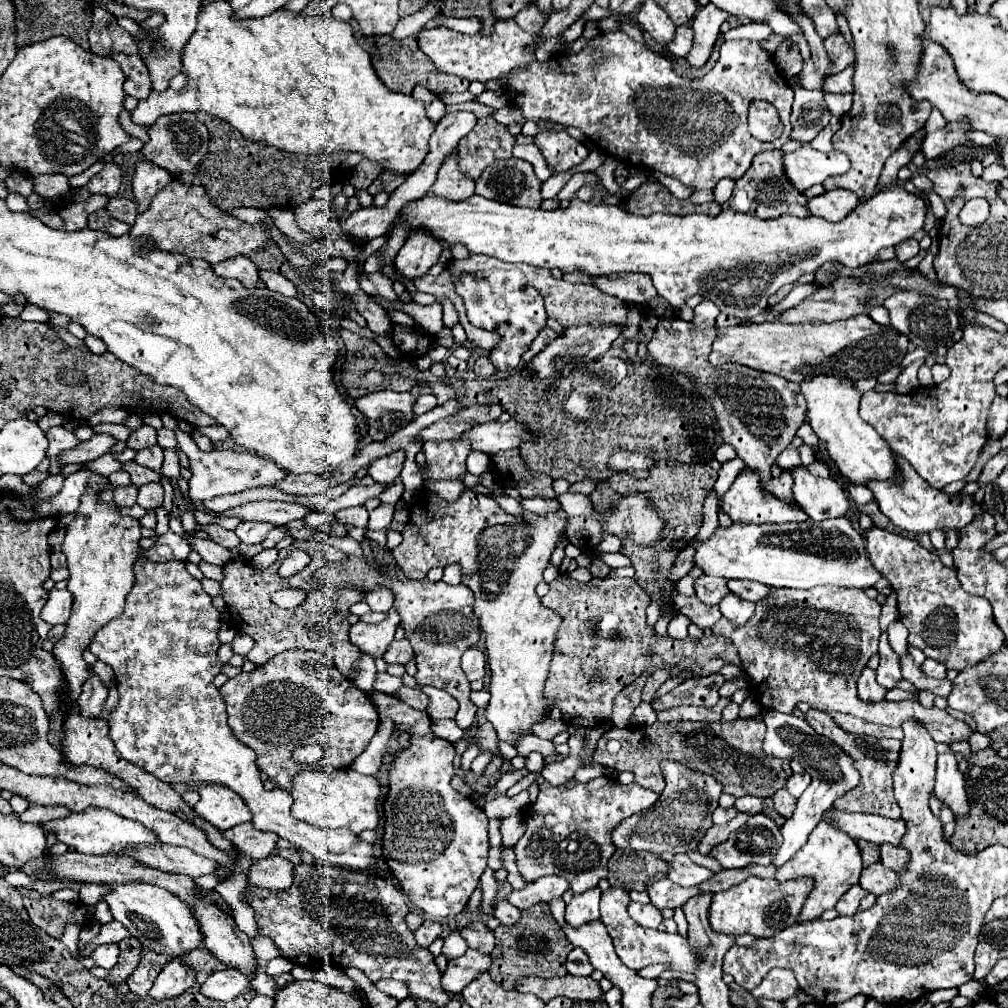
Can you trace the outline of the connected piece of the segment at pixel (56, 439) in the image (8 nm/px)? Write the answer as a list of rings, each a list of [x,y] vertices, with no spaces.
[[[54,426],[50,428],[50,432],[46,434],[48,436],[48,442],[50,442],[50,448],[48,448],[48,460],[50,460],[50,474],[60,474],[60,470],[64,468],[60,460],[60,454],[64,450],[70,450],[70,448],[76,448],[80,444],[80,440],[74,436],[72,430],[66,430],[64,426]]]

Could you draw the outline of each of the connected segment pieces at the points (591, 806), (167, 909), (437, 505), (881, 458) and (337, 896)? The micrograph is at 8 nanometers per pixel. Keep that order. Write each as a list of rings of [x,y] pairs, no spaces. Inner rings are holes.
[[[598,776],[586,784],[568,780],[562,786],[550,786],[542,782],[538,788],[538,800],[530,804],[528,830],[514,846],[518,870],[526,882],[548,874],[564,876],[574,894],[598,886],[598,882],[606,878],[608,858],[616,850],[614,844],[610,844],[610,828],[626,816],[650,808],[660,798],[658,792],[646,790],[636,782],[620,784],[612,776]]]
[[[108,884],[112,892],[104,898],[110,906],[110,912],[116,920],[120,920],[128,932],[140,940],[142,946],[168,956],[170,960],[182,954],[188,954],[196,948],[202,948],[204,936],[200,932],[198,920],[194,918],[190,906],[182,902],[178,896],[162,890],[152,888],[150,884]]]
[[[466,490],[456,504],[444,504],[438,496],[424,492],[418,506],[424,512],[412,512],[410,520],[402,532],[404,540],[400,546],[392,550],[394,560],[410,580],[426,578],[432,566],[450,566],[458,564],[464,578],[462,584],[468,586],[474,594],[474,614],[480,622],[480,628],[486,634],[486,656],[490,664],[490,702],[486,706],[486,720],[498,732],[498,740],[516,746],[520,736],[532,734],[532,726],[544,722],[550,714],[550,704],[544,698],[544,680],[548,676],[550,654],[554,648],[554,636],[558,632],[558,616],[550,612],[550,608],[542,606],[540,598],[536,596],[536,586],[542,582],[542,574],[550,562],[550,554],[562,540],[568,514],[564,510],[550,512],[550,514],[534,514],[534,512],[520,512],[508,514],[498,506],[496,500],[484,494],[474,494]]]
[[[818,374],[806,378],[800,384],[800,392],[806,398],[806,416],[812,430],[826,444],[830,458],[840,468],[840,474],[854,484],[866,484],[868,480],[886,480],[896,476],[894,452],[878,432],[858,416],[862,394],[856,390],[852,380],[840,376]]]
[[[300,864],[294,868],[292,886],[278,896],[248,892],[246,900],[256,912],[258,930],[268,936],[282,956],[306,968],[338,966],[358,968],[372,984],[378,980],[404,982],[410,994],[444,1006],[452,996],[440,986],[434,956],[420,948],[404,916],[408,904],[402,890],[390,878],[338,868],[332,864]]]

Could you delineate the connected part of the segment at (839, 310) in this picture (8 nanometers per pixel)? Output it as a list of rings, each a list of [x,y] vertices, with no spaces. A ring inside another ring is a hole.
[[[836,278],[830,286],[816,290],[812,296],[808,296],[804,302],[800,302],[798,306],[786,310],[780,314],[780,320],[786,324],[820,324],[820,322],[836,322],[842,318],[850,318],[856,314],[868,314],[872,308],[882,306],[882,300],[886,300],[886,296],[890,296],[890,288],[862,288],[858,282],[854,282],[852,278]],[[868,294],[874,294],[874,298],[868,298]]]

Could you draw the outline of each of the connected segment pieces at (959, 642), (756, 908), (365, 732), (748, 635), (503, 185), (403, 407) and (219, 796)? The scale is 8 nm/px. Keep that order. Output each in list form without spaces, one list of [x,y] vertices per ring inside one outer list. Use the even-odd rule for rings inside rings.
[[[876,526],[866,530],[864,538],[872,566],[888,578],[898,596],[898,620],[908,628],[910,646],[920,648],[926,658],[960,672],[994,654],[1004,644],[1004,634],[994,624],[990,602],[964,592],[956,572],[944,566],[934,552],[922,548],[914,538],[902,538]]]
[[[748,876],[744,882],[724,890],[716,892],[712,896],[708,922],[714,932],[720,934],[752,934],[754,938],[770,938],[772,934],[794,926],[798,912],[810,894],[810,888],[814,886],[812,880],[798,878],[790,882],[776,882],[776,880],[764,880],[758,876]]]
[[[282,652],[274,660],[268,660],[262,666],[256,666],[252,672],[242,672],[236,678],[230,678],[222,688],[220,694],[224,696],[226,710],[228,710],[228,724],[238,740],[248,744],[258,760],[258,768],[276,782],[278,788],[290,790],[290,780],[298,770],[306,770],[306,766],[294,762],[292,750],[296,744],[320,744],[324,750],[322,764],[330,764],[334,768],[348,768],[354,758],[358,758],[370,738],[378,730],[378,712],[370,704],[366,692],[358,690],[346,676],[342,676],[336,666],[316,652]],[[302,664],[316,664],[314,670],[304,670]]]
[[[812,588],[812,590],[772,590],[772,594],[766,600],[760,600],[756,604],[754,616],[742,624],[732,626],[726,618],[718,620],[712,626],[712,632],[718,636],[726,636],[740,652],[742,668],[744,672],[754,680],[760,692],[760,704],[764,708],[774,708],[778,712],[790,714],[792,708],[798,702],[808,702],[812,708],[818,710],[836,710],[844,714],[858,716],[866,722],[880,724],[880,726],[902,726],[904,720],[916,720],[924,724],[924,728],[930,732],[934,742],[956,742],[956,740],[968,740],[972,736],[972,730],[948,716],[944,710],[938,708],[924,708],[918,700],[904,700],[900,702],[882,700],[877,703],[862,702],[856,694],[856,680],[866,668],[866,662],[870,656],[878,652],[878,636],[880,636],[880,604],[864,594],[864,590],[856,588]]]
[[[510,158],[498,160],[498,164],[492,164],[482,172],[476,180],[476,194],[514,206],[540,208],[540,186],[542,182],[536,178],[530,162]]]
[[[374,392],[354,400],[354,406],[368,418],[372,440],[384,440],[414,420],[414,396],[410,392]]]
[[[206,784],[198,790],[198,794],[200,802],[194,806],[194,810],[222,832],[252,820],[252,812],[246,802],[228,786]]]

